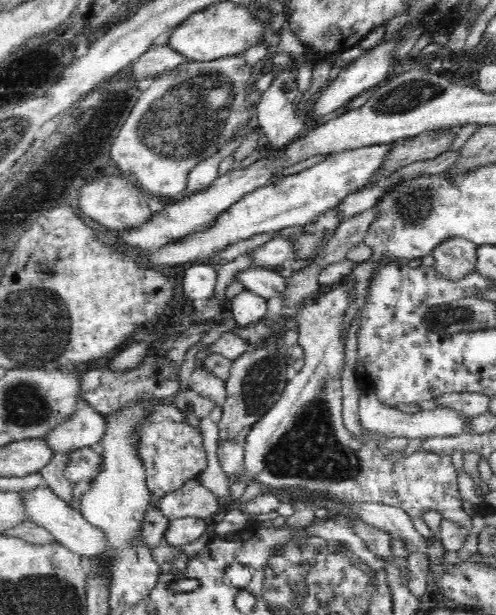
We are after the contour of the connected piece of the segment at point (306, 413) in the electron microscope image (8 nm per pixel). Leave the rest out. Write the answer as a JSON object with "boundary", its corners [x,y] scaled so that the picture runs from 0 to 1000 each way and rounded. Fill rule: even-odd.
{"boundary":[[[690,460],[649,475],[639,489],[613,491],[589,509],[591,522],[605,537],[601,558],[615,574],[615,595],[593,607],[569,633],[558,652],[520,681],[504,698],[492,724],[494,772],[506,782],[518,782],[532,793],[548,797],[599,795],[605,802],[655,802],[671,813],[700,816],[760,816],[788,821],[817,831],[833,846],[835,859],[857,875],[865,886],[877,873],[865,855],[849,846],[857,831],[875,829],[899,844],[913,847],[931,863],[946,867],[954,860],[952,841],[938,834],[929,803],[921,793],[921,766],[907,741],[887,741],[871,733],[847,730],[813,740],[792,750],[794,728],[772,727],[768,720],[784,714],[784,706],[732,694],[732,711],[716,711],[692,689],[688,680],[688,613],[696,590],[696,538],[692,517],[706,496],[704,470]]]}

